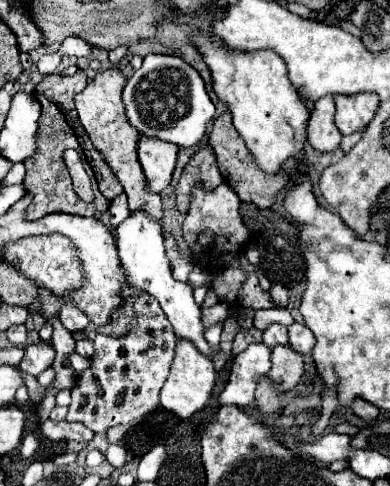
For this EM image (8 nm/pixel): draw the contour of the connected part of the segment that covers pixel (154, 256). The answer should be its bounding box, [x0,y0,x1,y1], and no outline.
[116,210,216,358]

